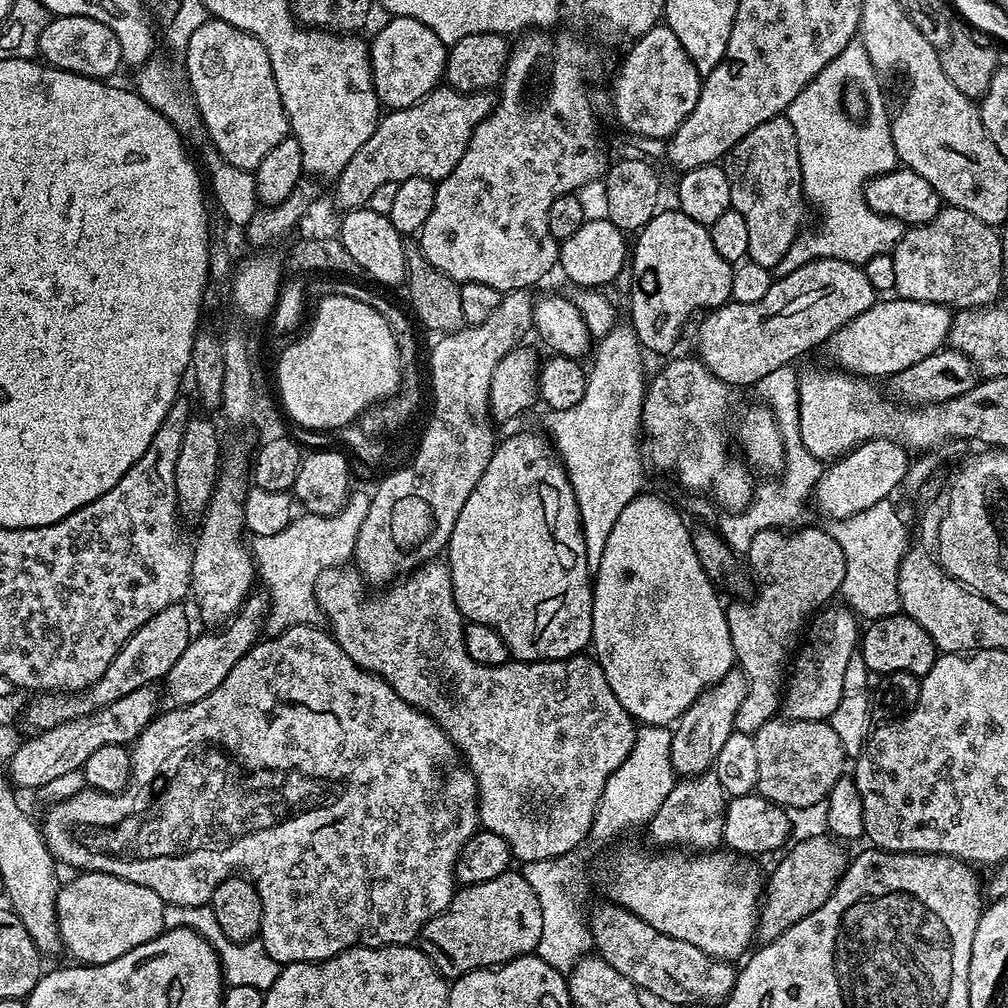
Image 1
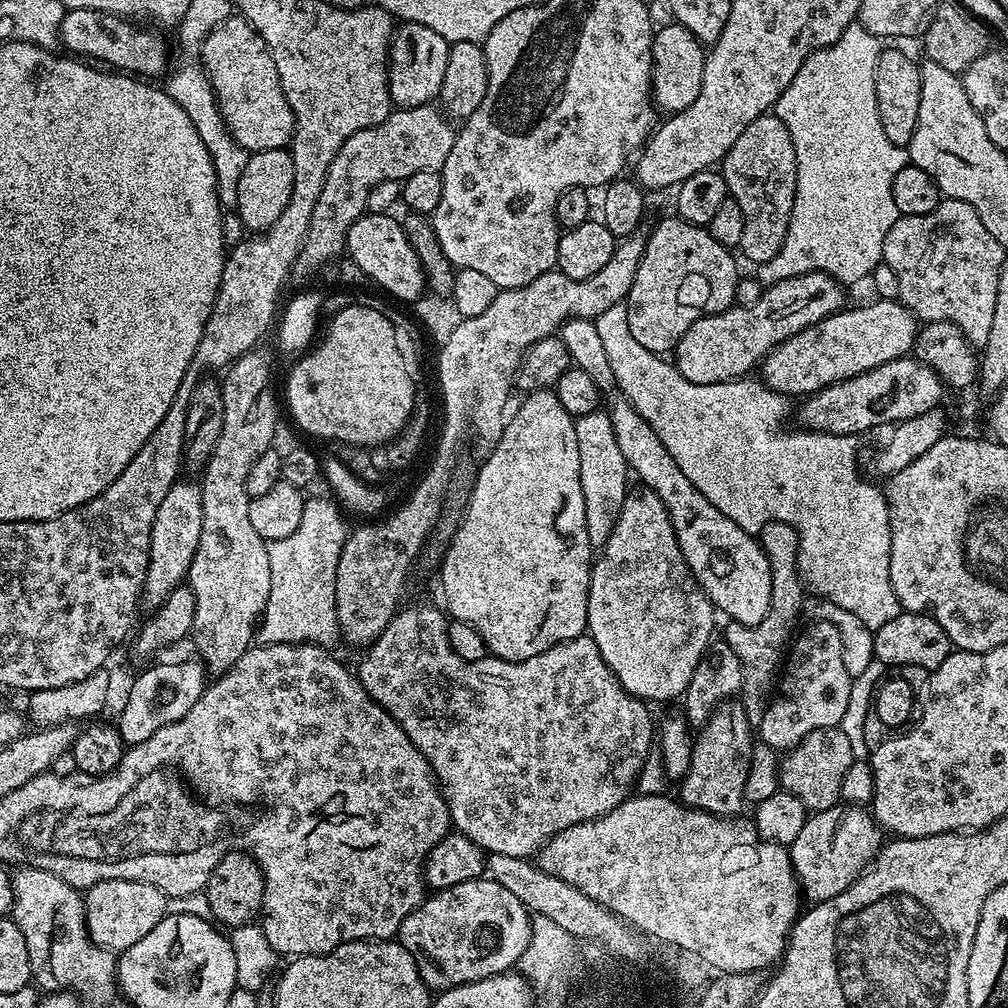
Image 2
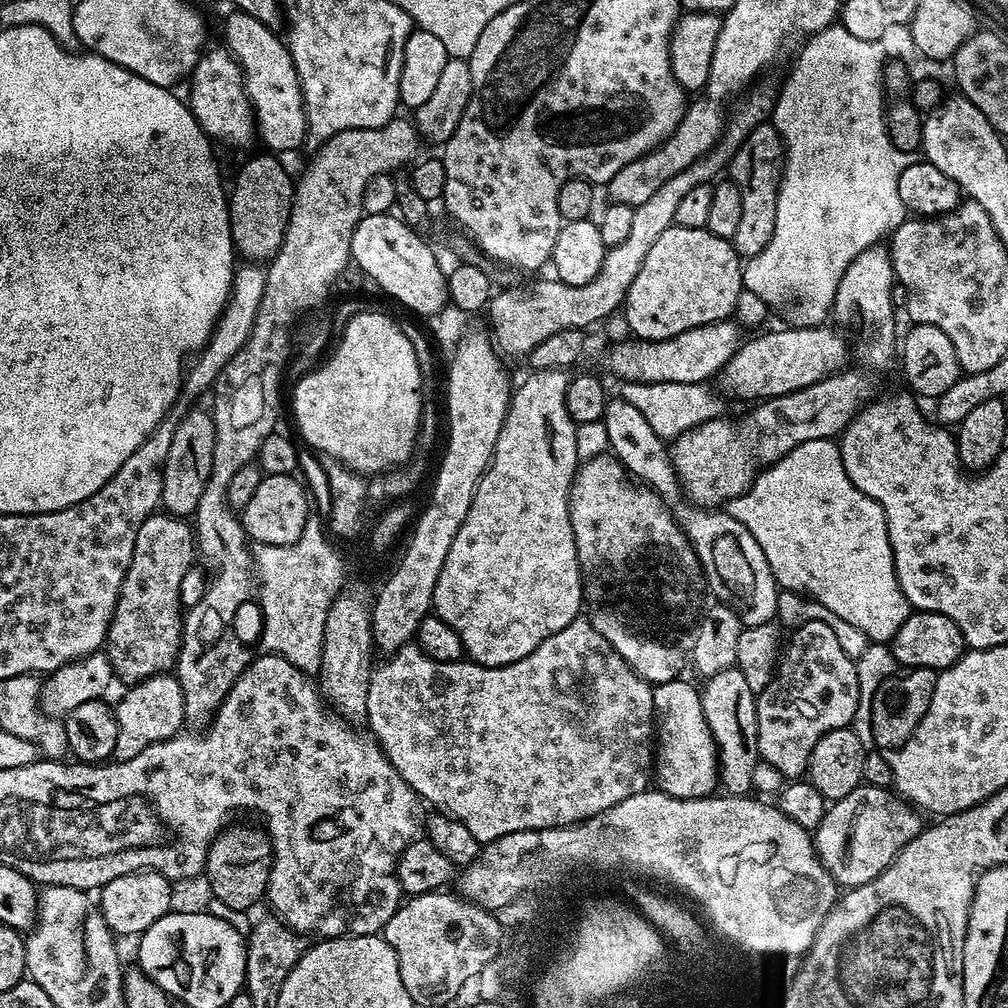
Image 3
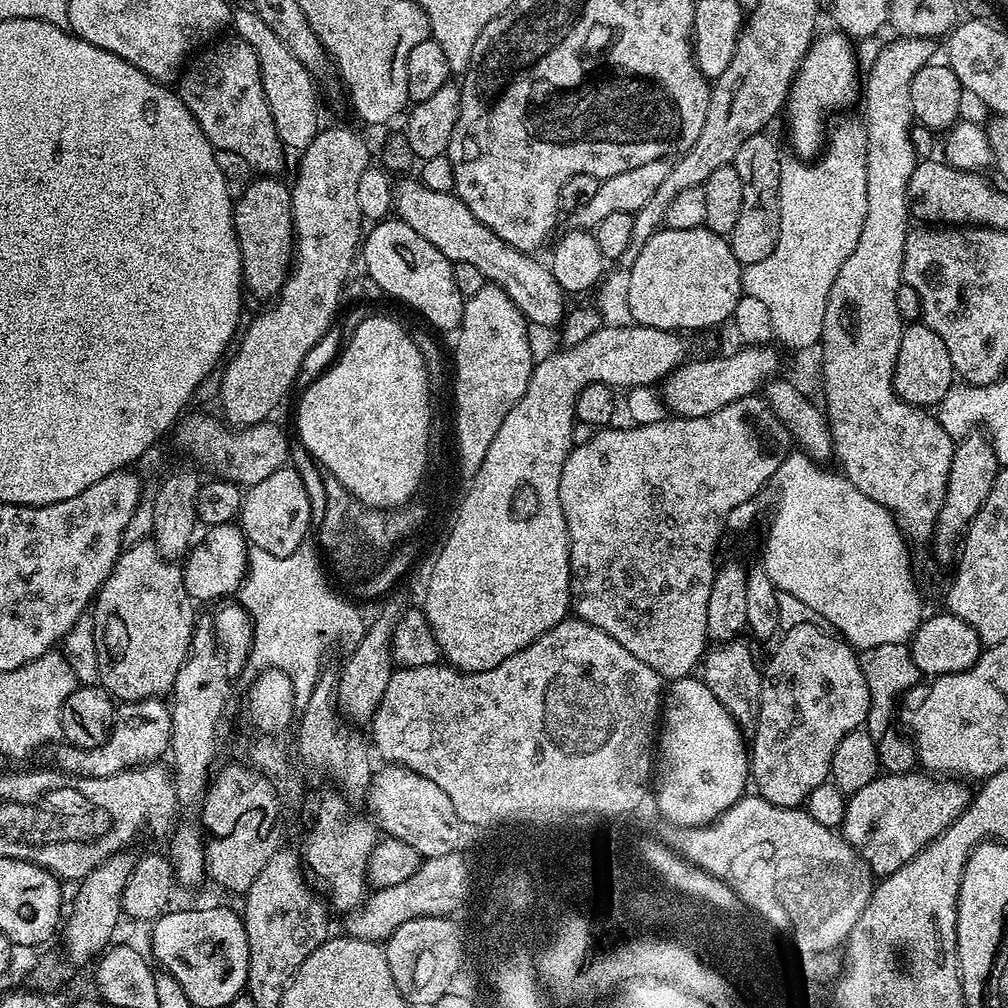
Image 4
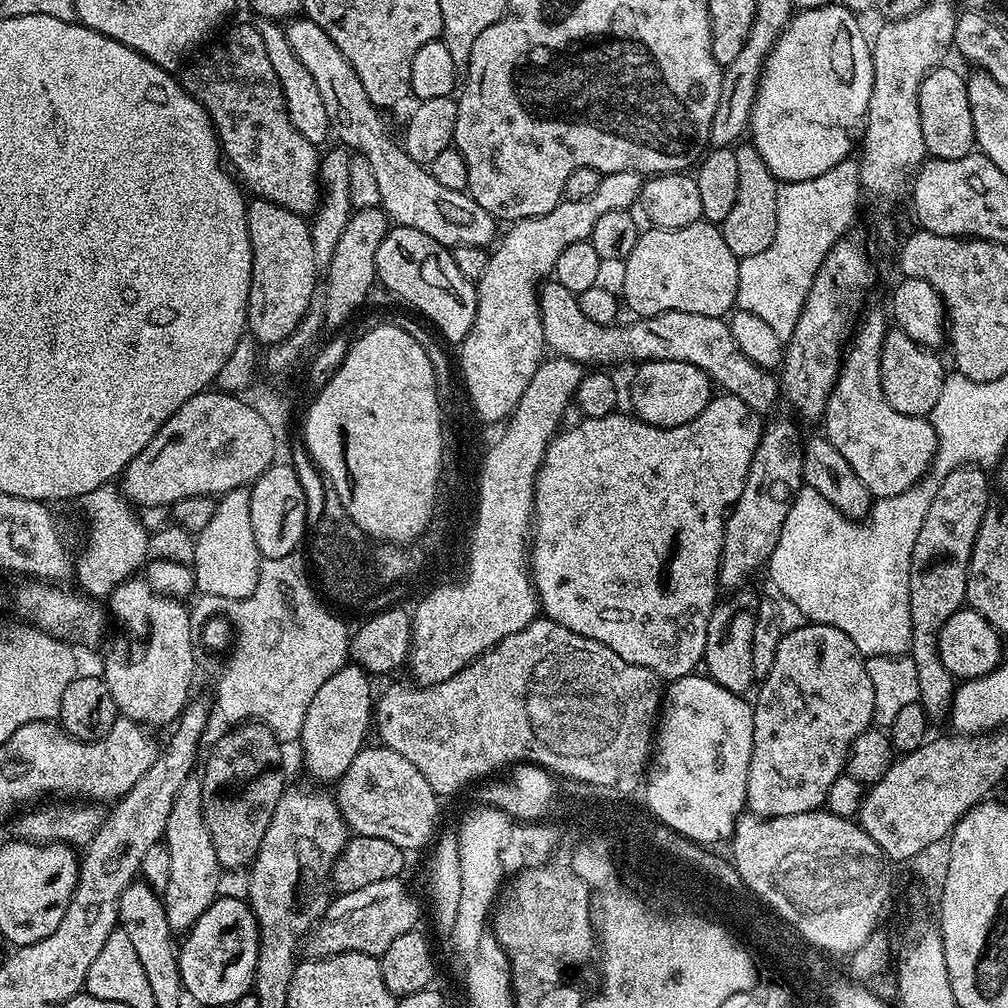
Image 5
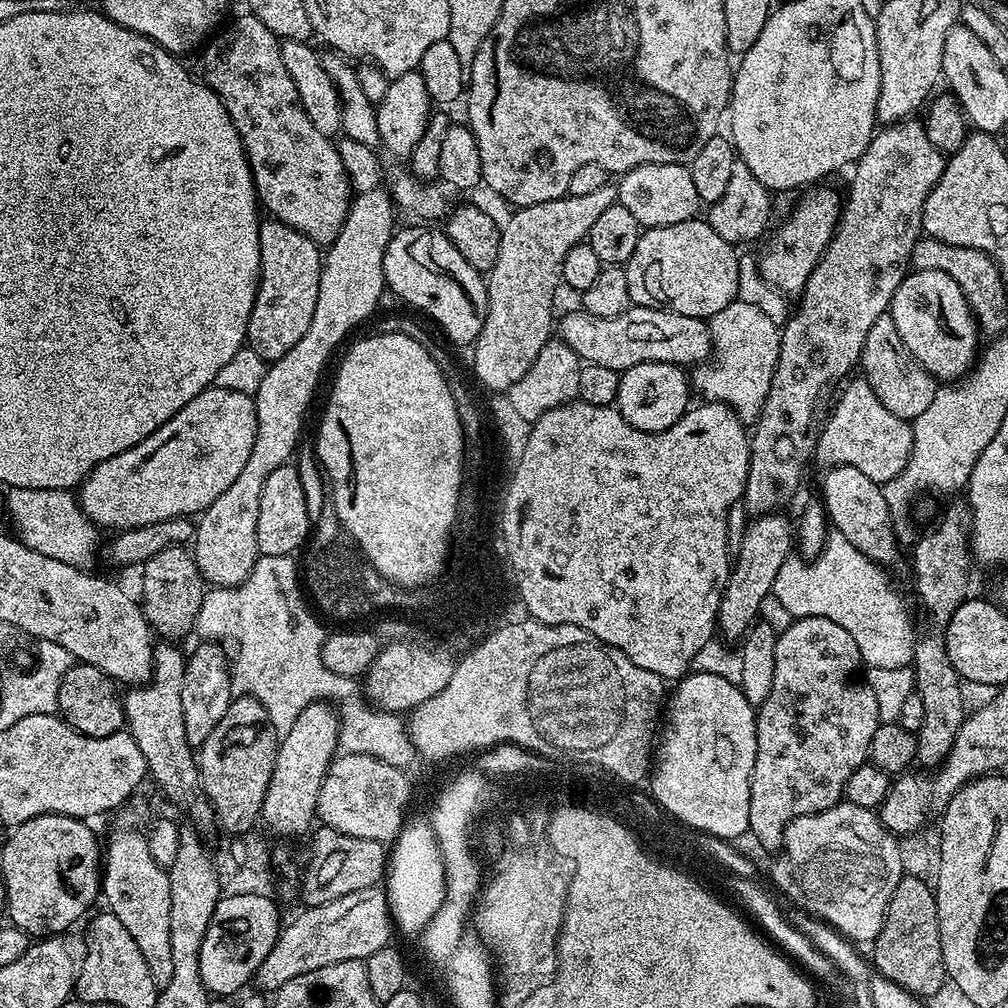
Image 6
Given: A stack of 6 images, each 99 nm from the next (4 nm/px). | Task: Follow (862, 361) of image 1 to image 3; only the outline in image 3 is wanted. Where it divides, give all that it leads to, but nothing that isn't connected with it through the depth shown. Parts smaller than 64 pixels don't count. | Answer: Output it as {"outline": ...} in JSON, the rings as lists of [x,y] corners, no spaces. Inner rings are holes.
{"outline":[[[783,327],[777,332],[764,332],[753,340],[745,339],[741,343],[740,351],[718,377],[719,391],[725,397],[737,396],[740,400],[763,402],[797,392],[806,386],[814,386],[847,365],[844,363],[848,360],[848,344],[835,332],[835,327]]]}

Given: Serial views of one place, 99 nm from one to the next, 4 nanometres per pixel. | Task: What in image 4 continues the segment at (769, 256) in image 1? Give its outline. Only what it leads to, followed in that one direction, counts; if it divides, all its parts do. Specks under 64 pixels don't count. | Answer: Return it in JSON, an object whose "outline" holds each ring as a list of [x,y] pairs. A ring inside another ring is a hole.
{"outline":[[[764,132],[754,134],[754,138],[746,138],[746,143],[738,149],[734,163],[738,178],[742,178],[742,214],[738,214],[738,223],[734,225],[731,236],[727,237],[727,242],[741,266],[762,262],[762,258],[774,254],[774,246],[778,246],[781,159],[779,146]]]}

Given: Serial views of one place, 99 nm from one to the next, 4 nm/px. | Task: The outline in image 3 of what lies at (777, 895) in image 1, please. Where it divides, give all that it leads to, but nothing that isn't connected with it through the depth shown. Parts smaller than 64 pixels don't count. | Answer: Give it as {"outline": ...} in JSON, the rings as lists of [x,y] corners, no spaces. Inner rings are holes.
{"outline":[[[863,783],[859,788],[854,789],[846,798],[829,803],[827,805],[822,822],[814,830],[814,843],[816,854],[819,856],[828,872],[836,879],[841,889],[857,888],[882,874],[890,862],[910,842],[922,827],[921,813],[913,808],[907,800],[901,800],[891,787],[879,788],[873,784]]]}

